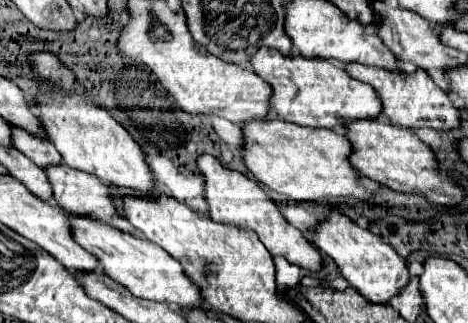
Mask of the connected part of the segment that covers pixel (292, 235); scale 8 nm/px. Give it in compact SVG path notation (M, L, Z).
M201 155L197 159L197 167L201 169L205 177L205 197L207 197L213 221L253 229L259 235L259 241L267 247L267 251L273 257L285 257L289 263L303 267L305 271L311 271L311 273L321 269L323 265L321 251L315 245L311 245L311 241L299 229L295 229L293 225L285 221L285 217L281 215L277 207L277 201L273 201L273 197L267 195L255 181L251 181L249 177L237 171L225 169L211 155Z

